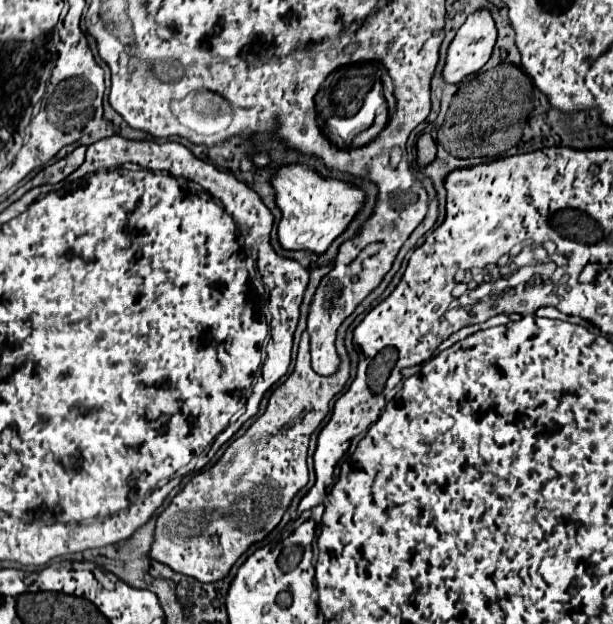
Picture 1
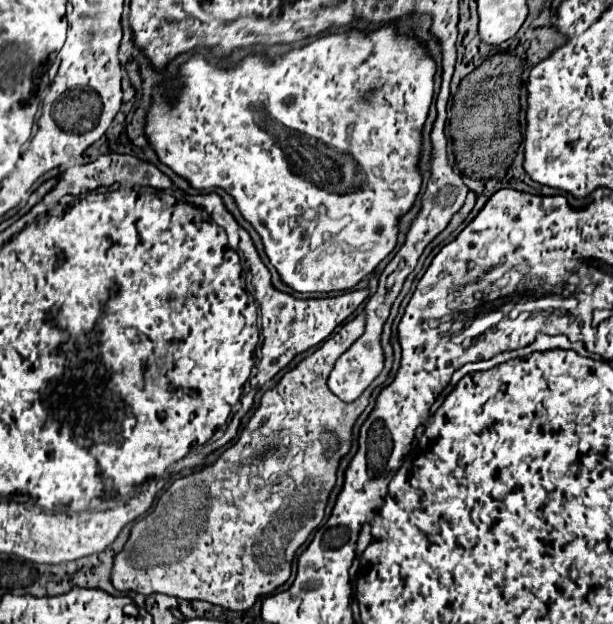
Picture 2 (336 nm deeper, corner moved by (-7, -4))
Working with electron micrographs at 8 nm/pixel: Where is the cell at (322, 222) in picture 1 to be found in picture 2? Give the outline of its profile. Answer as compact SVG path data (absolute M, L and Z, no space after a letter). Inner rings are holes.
M384 26L384 28L376 30L370 36L360 34L355 29L346 31L346 34L326 33L310 42L310 44L306 44L304 48L292 50L284 58L276 60L272 66L266 64L260 58L246 58L244 64L240 64L236 70L220 70L220 68L210 66L202 56L194 56L180 68L179 80L183 85L183 89L173 103L170 103L166 95L166 86L158 85L154 88L154 102L152 102L152 108L150 108L148 118L146 118L146 136L152 144L152 148L156 150L158 158L166 166L170 166L178 176L186 178L194 188L198 188L198 190L224 188L230 196L234 196L242 216L260 234L272 266L278 270L282 280L292 290L296 290L296 292L338 292L338 290L348 290L348 288L354 288L366 274L370 274L394 250L396 238L398 238L398 226L396 226L398 218L404 212L410 210L410 206L412 206L412 202L414 202L414 198L420 190L422 178L416 170L416 162L418 162L418 154L420 154L422 124L428 116L428 108L430 108L432 94L434 94L434 80L432 80L434 72L436 72L436 64L434 64L434 60L428 58L426 50L420 44L416 44L414 38L404 38L404 36L396 34L392 26ZM262 90L266 90L266 96L268 96L266 108L264 108L264 104L258 102L258 96L260 96ZM320 204L326 206L330 218L350 216L352 220L350 220L348 226L344 226L340 230L340 234L322 236L322 244L316 246L316 248L310 248L310 236L302 234L302 230L304 230L302 212L308 210L308 208L316 210ZM290 218L296 218L296 222L298 222L296 228L290 228Z

